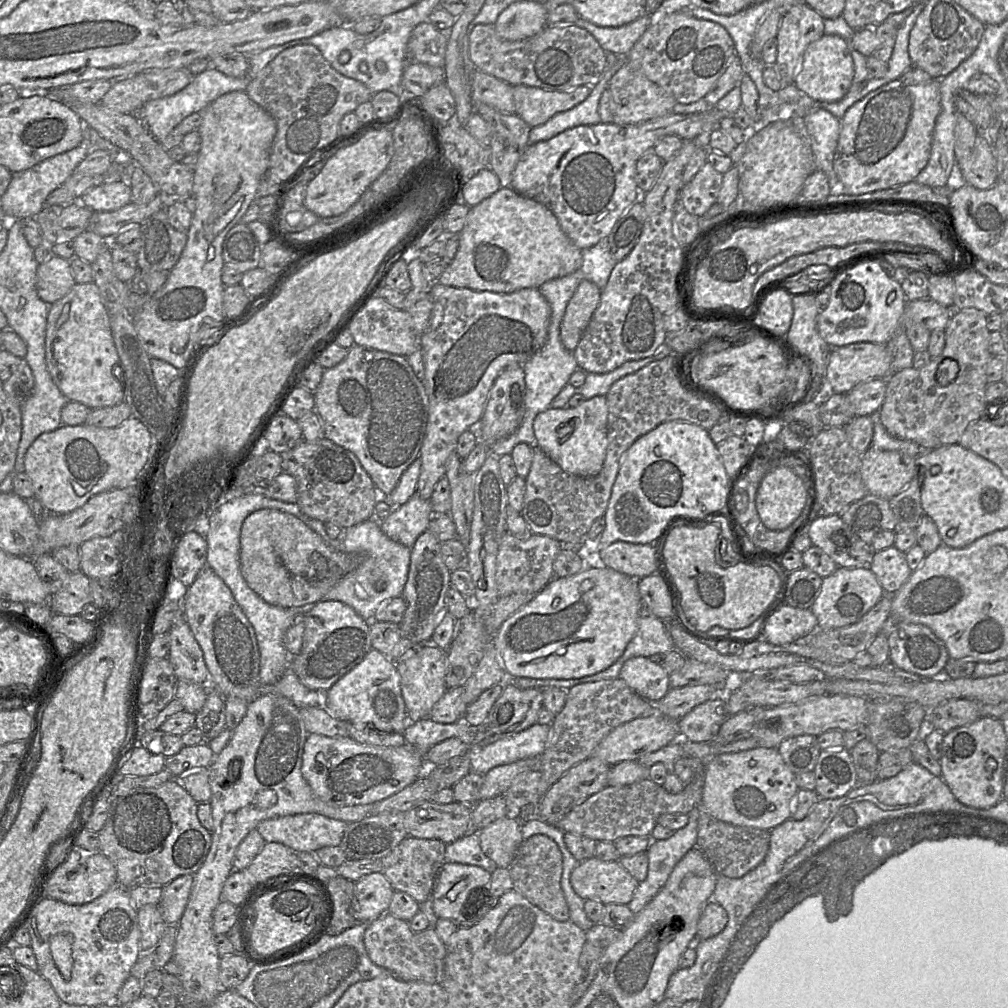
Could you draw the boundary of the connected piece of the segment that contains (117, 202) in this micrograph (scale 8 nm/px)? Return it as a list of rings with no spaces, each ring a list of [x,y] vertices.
[[[124,180],[103,182],[86,191],[79,202],[93,211],[114,211],[131,202],[132,190]]]

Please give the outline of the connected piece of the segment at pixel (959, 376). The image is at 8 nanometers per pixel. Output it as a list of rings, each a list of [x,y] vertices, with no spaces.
[[[975,308],[953,309],[945,328],[945,347],[942,353],[920,369],[914,367],[893,371],[886,380],[885,399],[880,407],[880,419],[887,432],[898,439],[909,440],[923,448],[936,449],[943,445],[959,444],[959,440],[971,424],[983,417],[988,405],[985,389],[988,385],[986,368],[993,357],[989,351],[990,331],[987,316]]]

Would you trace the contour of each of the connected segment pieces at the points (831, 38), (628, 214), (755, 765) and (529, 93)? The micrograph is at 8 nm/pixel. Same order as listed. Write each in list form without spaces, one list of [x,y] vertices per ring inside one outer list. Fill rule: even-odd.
[[[824,34],[806,48],[794,84],[810,99],[835,102],[848,92],[853,76],[854,66],[849,42],[840,36]]]
[[[634,202],[617,220],[608,235],[613,258],[622,261],[637,244],[643,230],[645,209],[643,203]]]
[[[756,747],[717,755],[704,761],[703,777],[701,804],[720,821],[770,831],[791,818],[799,788],[796,775],[785,764],[777,748]]]
[[[525,85],[513,86],[515,113],[531,128],[544,124],[559,112],[583,102],[594,86],[579,86],[570,91],[548,91]]]

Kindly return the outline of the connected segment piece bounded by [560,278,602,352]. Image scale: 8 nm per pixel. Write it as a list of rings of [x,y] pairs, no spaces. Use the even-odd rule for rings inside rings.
[[[583,278],[569,300],[560,324],[560,340],[573,352],[600,303],[602,290]]]

